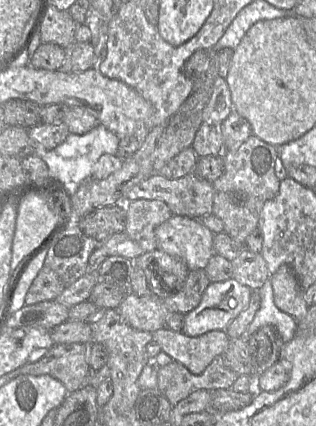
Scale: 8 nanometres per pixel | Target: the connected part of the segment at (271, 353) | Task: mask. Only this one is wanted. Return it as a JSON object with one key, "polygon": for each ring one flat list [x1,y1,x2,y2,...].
{"polygon":[[272,325,259,328,246,339,246,342,252,363,252,371,249,376,257,379,279,361,284,343,278,330]]}

